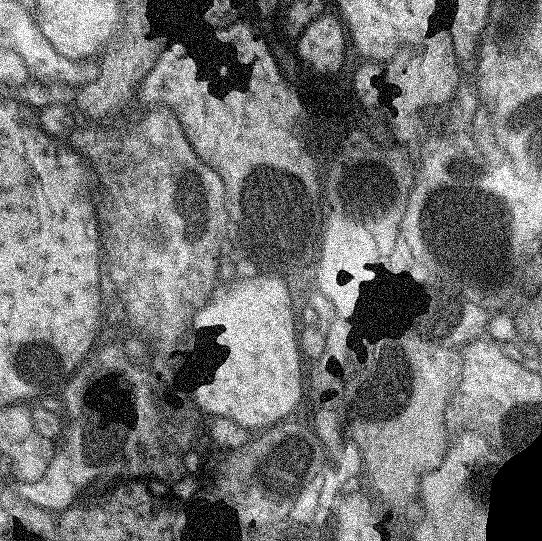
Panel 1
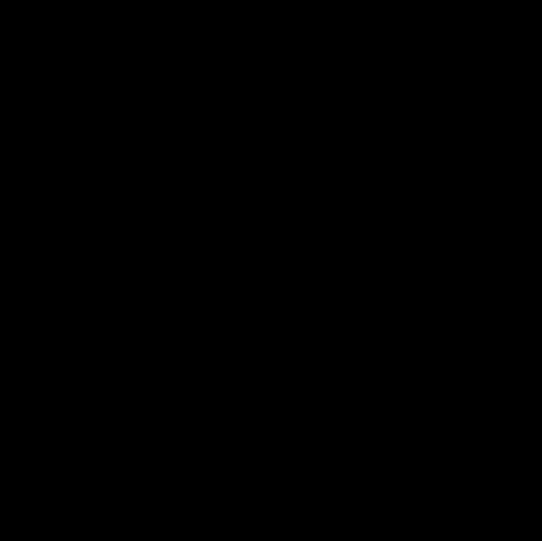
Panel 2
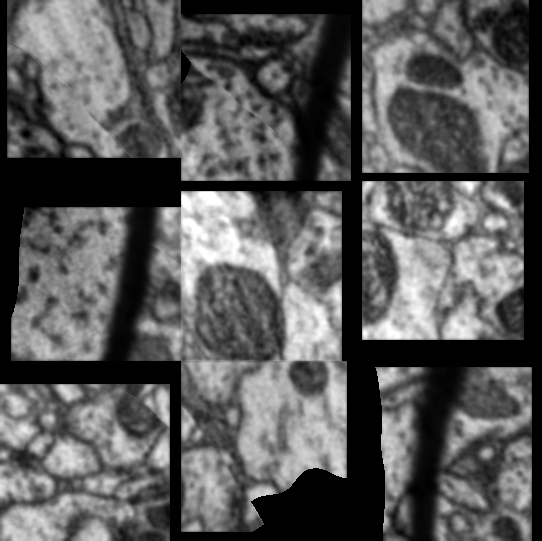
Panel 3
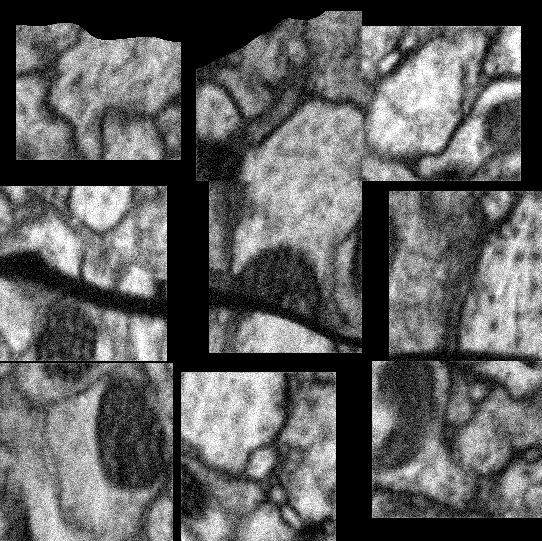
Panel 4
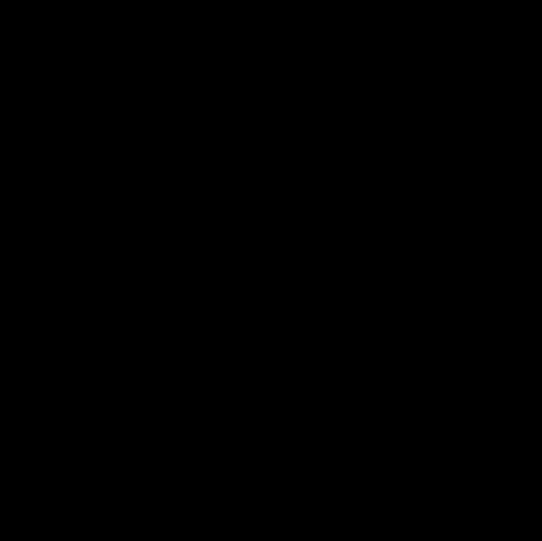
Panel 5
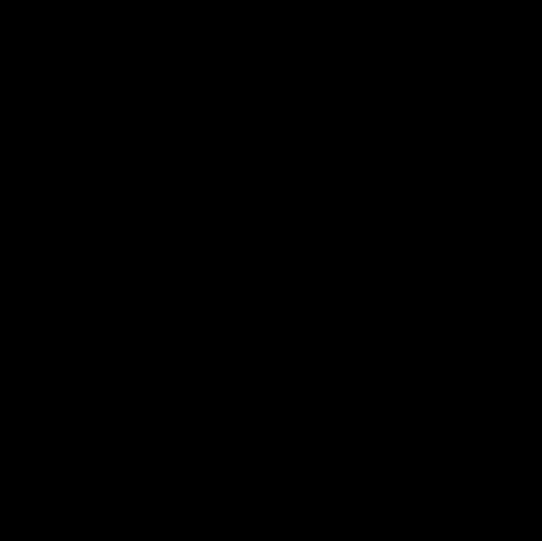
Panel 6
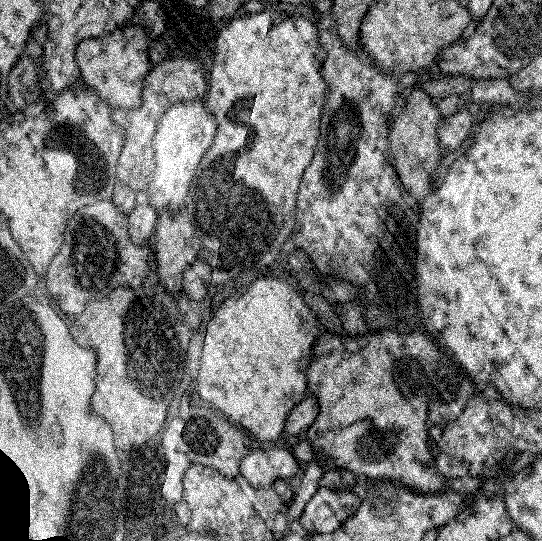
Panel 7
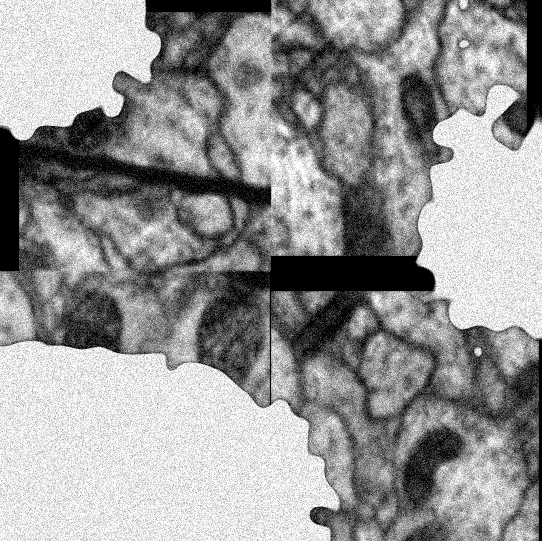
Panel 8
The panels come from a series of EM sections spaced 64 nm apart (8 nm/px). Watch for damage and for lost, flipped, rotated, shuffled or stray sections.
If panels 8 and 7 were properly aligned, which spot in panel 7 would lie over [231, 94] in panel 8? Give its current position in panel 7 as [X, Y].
[295, 357]

